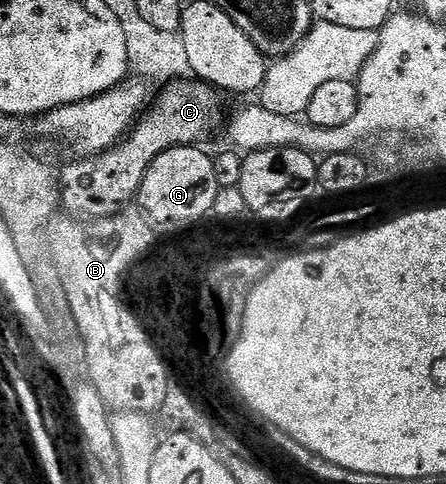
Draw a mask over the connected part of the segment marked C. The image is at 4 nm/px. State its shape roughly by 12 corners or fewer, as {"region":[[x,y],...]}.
{"region":[[170,81],[132,129],[59,170],[59,202],[81,220],[138,197],[172,146],[222,129],[221,98]]}

